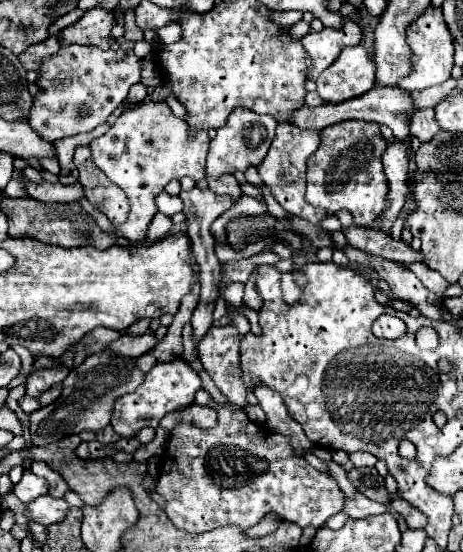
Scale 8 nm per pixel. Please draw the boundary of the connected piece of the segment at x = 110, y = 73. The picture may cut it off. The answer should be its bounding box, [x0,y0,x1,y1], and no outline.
[28,45,140,143]

